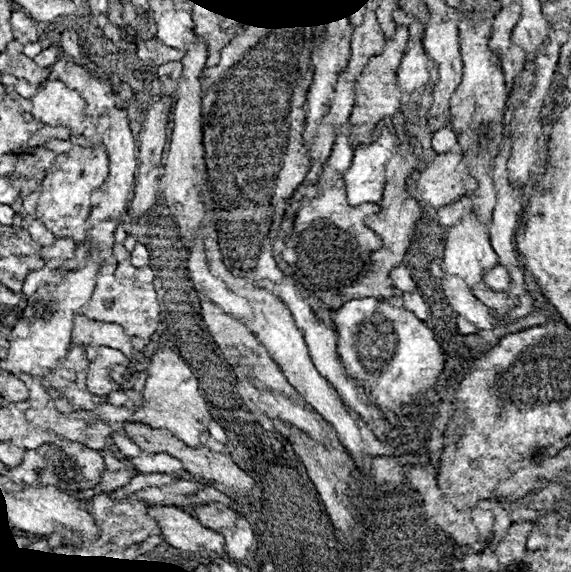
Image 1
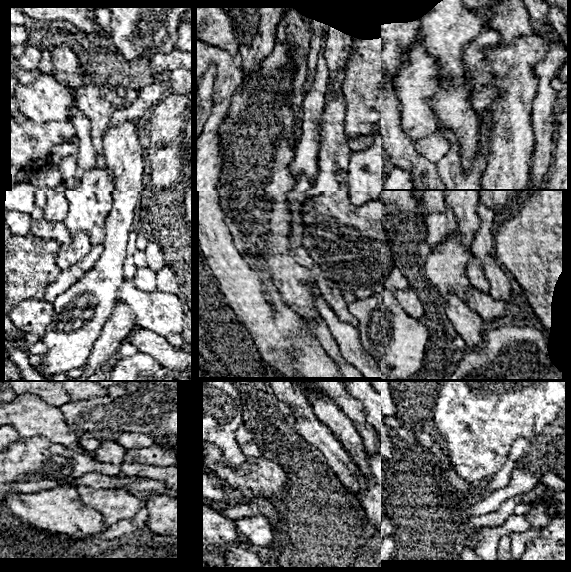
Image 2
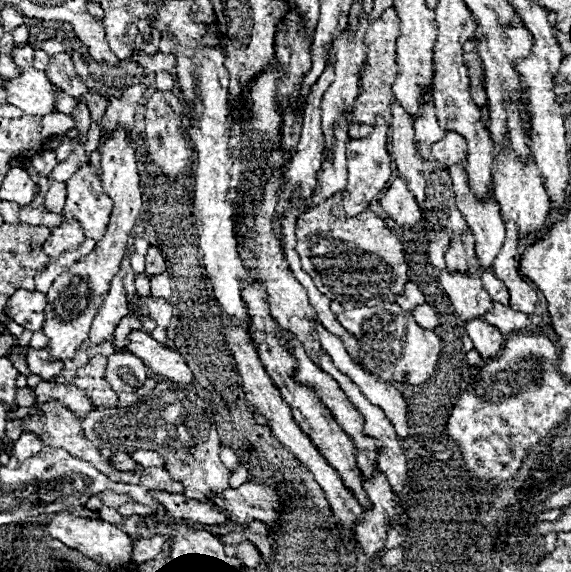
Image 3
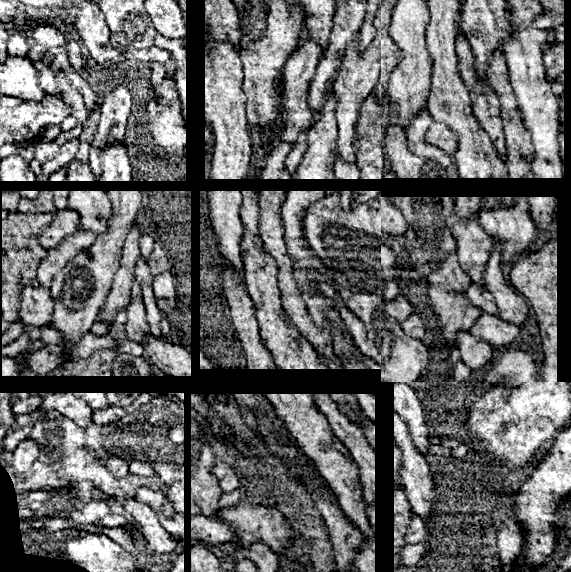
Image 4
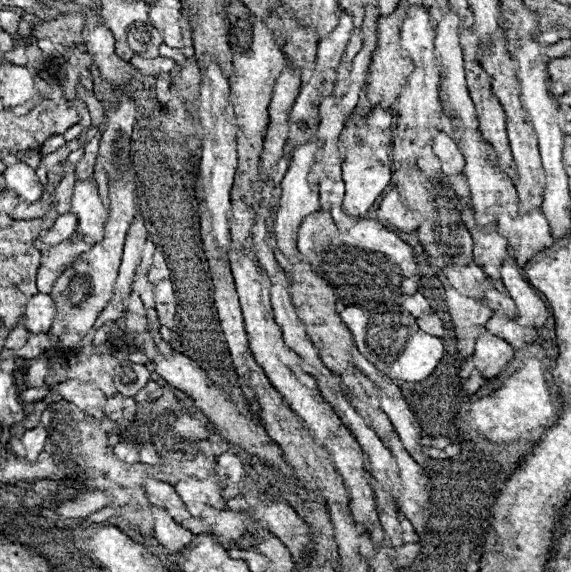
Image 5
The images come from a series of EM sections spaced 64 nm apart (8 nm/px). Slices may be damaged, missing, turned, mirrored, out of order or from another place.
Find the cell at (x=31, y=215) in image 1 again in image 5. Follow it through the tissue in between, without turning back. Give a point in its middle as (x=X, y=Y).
(x=65, y=193)

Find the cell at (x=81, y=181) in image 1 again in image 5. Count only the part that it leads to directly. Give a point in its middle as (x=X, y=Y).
(x=92, y=214)

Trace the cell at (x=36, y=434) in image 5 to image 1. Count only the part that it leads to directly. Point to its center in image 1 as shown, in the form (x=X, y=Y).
(x=11, y=456)

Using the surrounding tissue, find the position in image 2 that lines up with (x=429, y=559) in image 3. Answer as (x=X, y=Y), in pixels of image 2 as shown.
(x=423, y=547)

